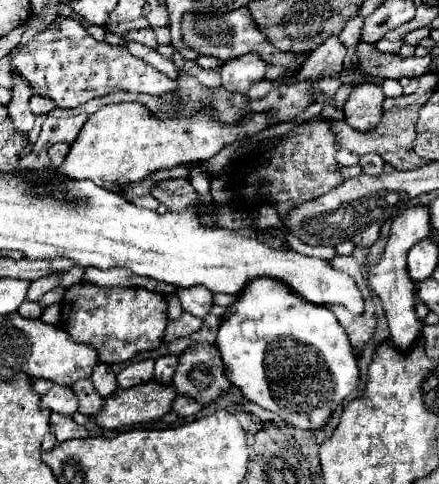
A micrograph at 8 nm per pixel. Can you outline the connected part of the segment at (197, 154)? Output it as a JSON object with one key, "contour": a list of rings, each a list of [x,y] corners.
{"contour":[[[110,104],[88,118],[60,170],[70,180],[92,180],[110,192],[118,192],[128,184],[146,180],[156,170],[208,160],[226,144],[256,134],[266,126],[260,122],[236,122],[228,126],[206,110],[164,122],[148,114],[140,104]]]}

